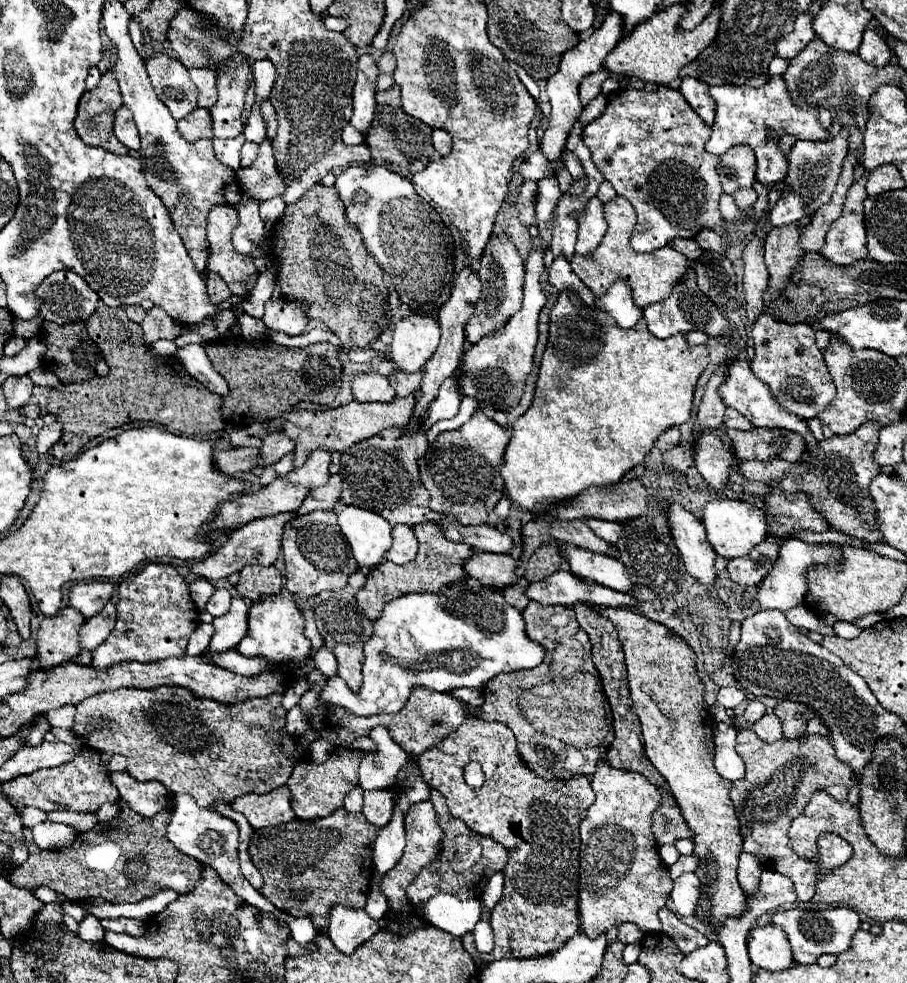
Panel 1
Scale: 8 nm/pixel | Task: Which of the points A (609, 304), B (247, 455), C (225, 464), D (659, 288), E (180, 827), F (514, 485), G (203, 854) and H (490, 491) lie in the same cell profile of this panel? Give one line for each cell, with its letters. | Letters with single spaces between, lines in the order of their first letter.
A
B C
D
E G
F
H

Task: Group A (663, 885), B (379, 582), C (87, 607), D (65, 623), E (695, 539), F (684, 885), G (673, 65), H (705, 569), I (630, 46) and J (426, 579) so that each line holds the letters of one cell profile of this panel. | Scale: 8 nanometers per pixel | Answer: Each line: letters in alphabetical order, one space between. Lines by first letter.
A
B J
C
D
E H
F
G I

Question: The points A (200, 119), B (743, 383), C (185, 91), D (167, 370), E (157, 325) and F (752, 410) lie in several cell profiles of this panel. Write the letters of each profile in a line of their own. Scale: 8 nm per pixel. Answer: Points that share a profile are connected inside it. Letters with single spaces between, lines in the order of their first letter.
A
B F
C
D
E

